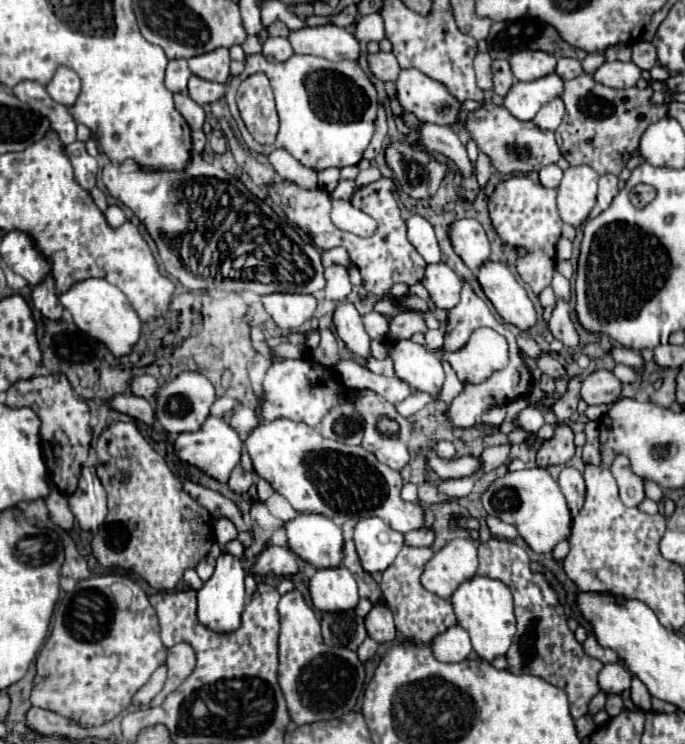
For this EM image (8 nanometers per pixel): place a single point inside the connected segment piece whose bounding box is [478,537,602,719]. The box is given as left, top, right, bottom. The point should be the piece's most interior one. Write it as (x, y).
(544, 647)

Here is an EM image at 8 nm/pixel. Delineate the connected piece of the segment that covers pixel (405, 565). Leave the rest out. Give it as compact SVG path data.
M404 545L398 557L394 559L394 563L382 573L382 581L380 581L380 589L386 599L386 607L394 615L396 629L402 633L404 639L414 639L416 643L430 643L438 633L444 633L448 627L456 625L456 615L452 611L452 605L420 585L424 563L430 557L432 557L432 549Z

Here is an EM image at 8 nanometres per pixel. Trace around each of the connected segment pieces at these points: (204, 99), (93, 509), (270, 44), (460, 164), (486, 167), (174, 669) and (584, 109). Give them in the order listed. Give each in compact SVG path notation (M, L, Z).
M196 75L190 77L188 81L188 95L198 103L198 105L206 105L206 103L214 103L224 95L224 85L220 83L212 83L206 79L200 79Z
M82 467L78 489L68 497L76 521L90 531L96 531L106 519L106 491L96 491L96 485L96 467Z
M268 37L262 45L262 55L268 61L286 61L288 57L294 55L290 41L284 37Z
M420 123L420 133L426 151L452 161L464 179L472 175L472 163L466 155L466 147L460 143L458 135L450 127Z
M480 153L478 157L478 163L476 163L476 179L478 179L478 185L480 189L484 189L488 185L488 179L492 175L492 165L488 163L488 157L484 153Z
M178 643L168 651L168 681L164 685L164 689L152 699L152 705L160 705L168 693L172 693L176 687L182 685L182 681L194 671L196 667L196 653L192 649L192 645L188 643Z
M582 73L576 79L564 81L562 101L566 105L564 119L556 129L562 157L570 165L588 165L598 175L618 175L630 155L636 151L640 135L648 123L668 115L668 103L652 103L652 87L638 89L612 89L596 83L592 75Z

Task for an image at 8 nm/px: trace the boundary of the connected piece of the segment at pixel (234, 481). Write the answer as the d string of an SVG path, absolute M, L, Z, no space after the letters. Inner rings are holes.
M236 465L234 471L232 471L232 475L230 475L228 487L232 491L236 491L236 493L246 493L254 481L256 481L256 475L254 473L250 473L250 471L242 469L240 465Z

